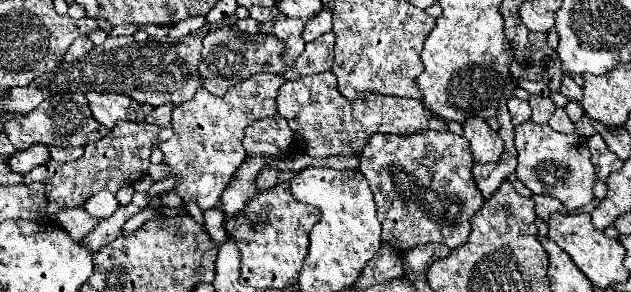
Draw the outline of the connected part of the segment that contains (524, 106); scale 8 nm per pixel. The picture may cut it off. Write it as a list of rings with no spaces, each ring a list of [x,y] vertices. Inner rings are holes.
[[[511,97],[511,99],[507,101],[507,107],[509,107],[509,113],[511,113],[513,125],[521,125],[521,123],[525,123],[525,121],[531,119],[531,107],[529,107],[529,101]]]

